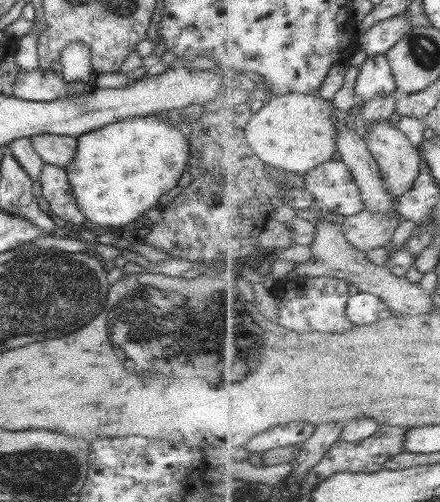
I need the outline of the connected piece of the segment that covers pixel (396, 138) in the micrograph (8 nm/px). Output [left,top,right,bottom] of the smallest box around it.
[366,119,421,198]

